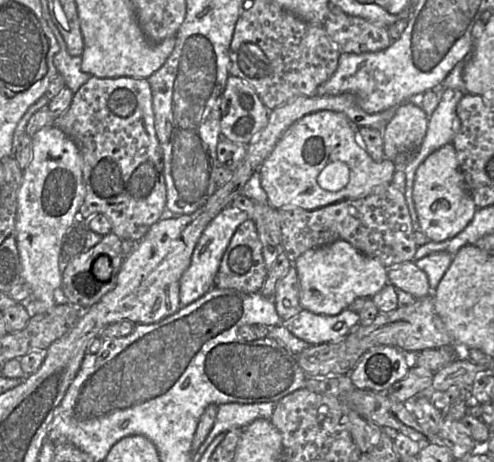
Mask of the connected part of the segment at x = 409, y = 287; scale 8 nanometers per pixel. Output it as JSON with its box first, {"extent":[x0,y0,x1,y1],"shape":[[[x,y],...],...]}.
{"extent":[388,261,430,299],"shape":[[[406,261],[389,267],[388,284],[413,295],[416,299],[430,295],[429,280],[426,273],[413,261]]]}

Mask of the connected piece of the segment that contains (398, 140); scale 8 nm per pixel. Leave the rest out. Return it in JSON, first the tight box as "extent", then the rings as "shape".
{"extent":[382,102,429,162],"shape":[[[404,102],[400,104],[392,119],[382,130],[385,158],[395,162],[396,157],[400,153],[414,152],[416,154],[426,135],[428,119],[429,117],[419,104],[415,104],[414,102]]]}

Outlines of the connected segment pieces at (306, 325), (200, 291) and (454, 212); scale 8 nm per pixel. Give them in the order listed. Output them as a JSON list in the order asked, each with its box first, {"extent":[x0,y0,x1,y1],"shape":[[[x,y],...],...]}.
[{"extent":[284,308,359,345],"shape":[[[348,308],[337,315],[321,315],[302,309],[284,322],[284,326],[297,338],[310,345],[335,343],[359,325],[359,313]]]},{"extent":[179,205,247,306],"shape":[[[229,205],[205,227],[193,250],[190,265],[180,279],[179,298],[182,306],[193,303],[214,287],[221,260],[231,238],[238,227],[247,219],[246,212]]]},{"extent":[413,144,477,241],"shape":[[[452,144],[442,146],[420,164],[414,180],[413,201],[420,231],[431,241],[453,238],[471,222],[477,206],[468,191]]]}]

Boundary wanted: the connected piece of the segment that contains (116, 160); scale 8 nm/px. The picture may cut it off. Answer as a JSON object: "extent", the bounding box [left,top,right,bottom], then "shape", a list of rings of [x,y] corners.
{"extent":[54,76,166,242],"shape":[[[91,76],[89,80],[74,93],[69,108],[60,117],[54,119],[54,125],[74,142],[80,153],[82,177],[85,185],[85,198],[79,210],[80,215],[84,220],[88,220],[94,214],[101,213],[109,219],[112,227],[111,232],[124,242],[140,241],[149,231],[151,226],[161,220],[161,216],[166,210],[166,185],[164,179],[163,154],[156,135],[152,92],[148,80],[131,77],[98,78]]]}

